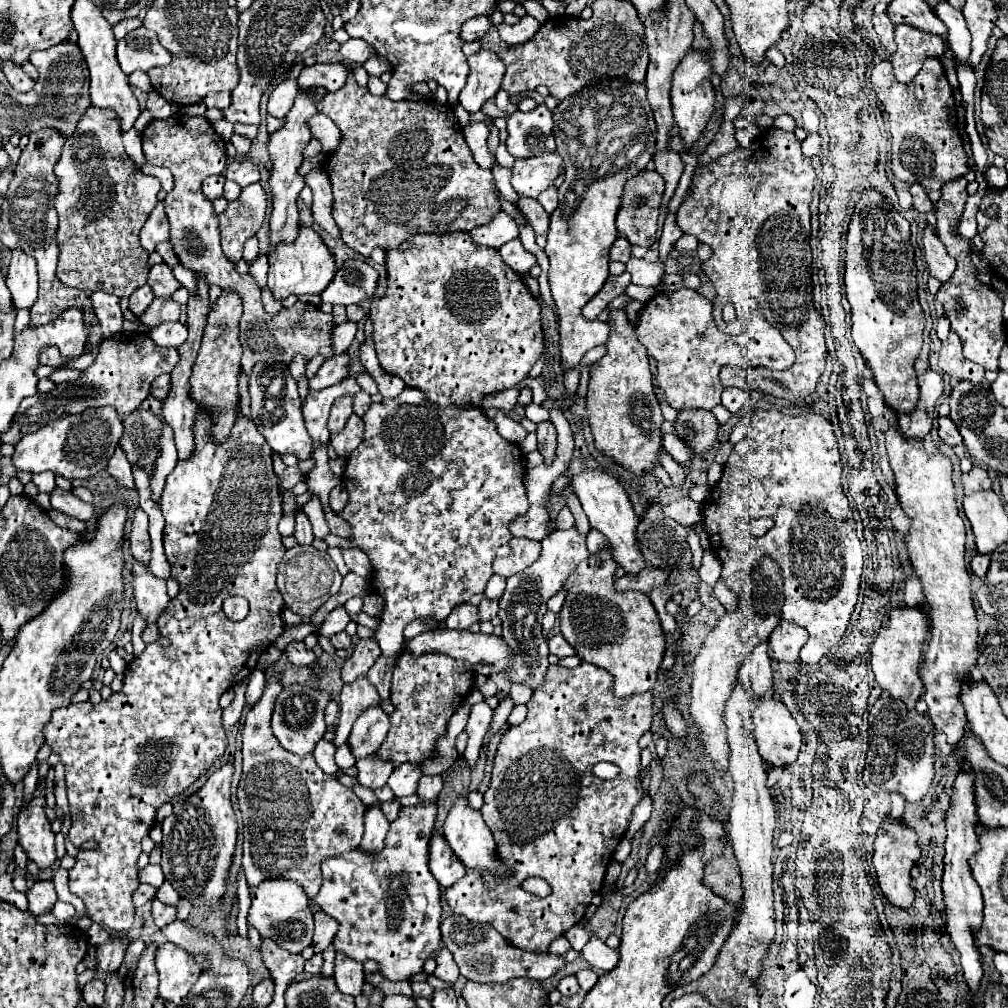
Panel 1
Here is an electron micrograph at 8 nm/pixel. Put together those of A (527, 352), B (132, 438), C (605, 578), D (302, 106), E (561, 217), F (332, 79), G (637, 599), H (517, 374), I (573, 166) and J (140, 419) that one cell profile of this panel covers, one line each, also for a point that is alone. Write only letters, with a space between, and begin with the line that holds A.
A H
B J
C G
D
E I
F

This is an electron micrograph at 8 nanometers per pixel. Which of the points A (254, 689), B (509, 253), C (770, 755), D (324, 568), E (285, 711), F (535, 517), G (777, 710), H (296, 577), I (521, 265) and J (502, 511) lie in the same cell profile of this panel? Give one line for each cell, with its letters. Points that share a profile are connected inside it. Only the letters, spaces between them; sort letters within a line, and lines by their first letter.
A
B I
C G
D H
E
F
J

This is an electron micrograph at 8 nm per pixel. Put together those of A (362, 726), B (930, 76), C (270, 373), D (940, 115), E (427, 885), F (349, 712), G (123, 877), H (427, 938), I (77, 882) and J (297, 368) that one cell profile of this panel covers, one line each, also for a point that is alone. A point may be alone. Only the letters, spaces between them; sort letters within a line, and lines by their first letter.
A
B D
C
E H
F
G I
J

